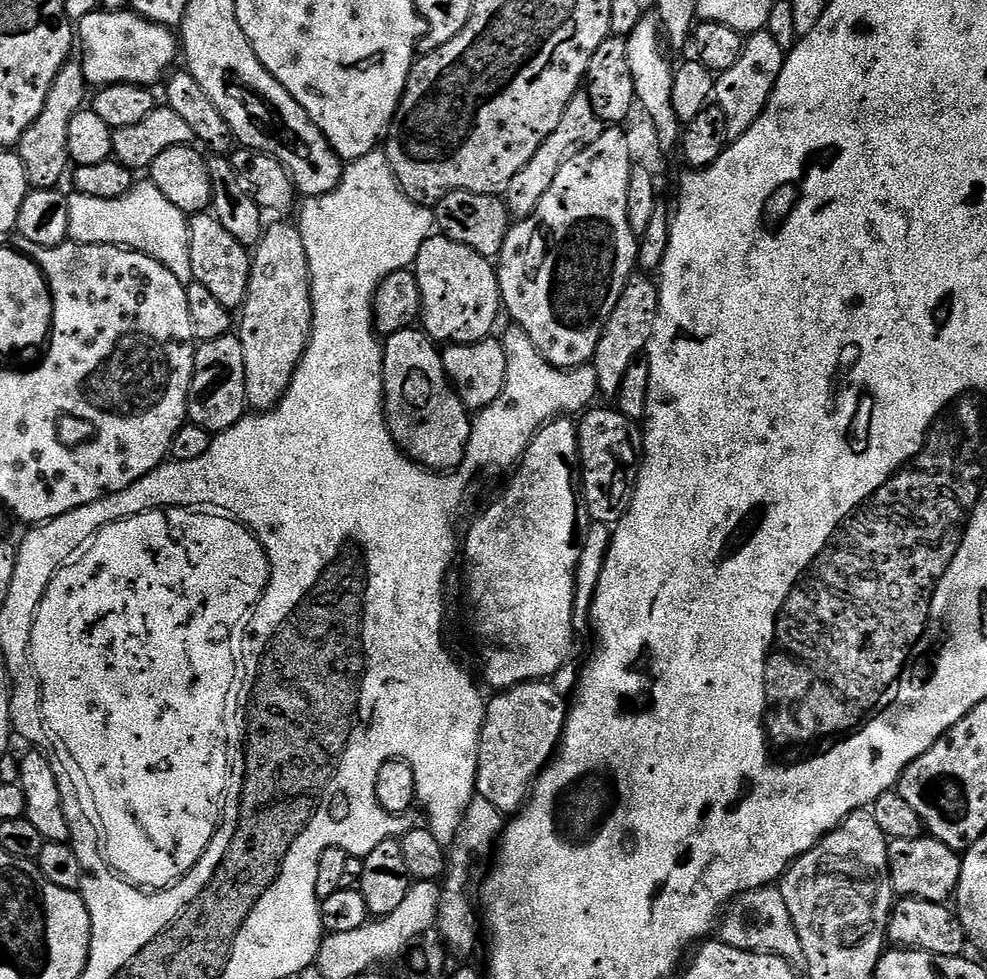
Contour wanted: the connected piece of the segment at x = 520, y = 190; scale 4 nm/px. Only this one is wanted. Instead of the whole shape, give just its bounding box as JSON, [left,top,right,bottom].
[502,91,606,221]

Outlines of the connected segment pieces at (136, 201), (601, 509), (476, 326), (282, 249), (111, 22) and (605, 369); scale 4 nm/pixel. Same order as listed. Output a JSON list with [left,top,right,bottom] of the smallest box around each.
[[68,182,193,285],[576,407,642,526],[414,234,502,345],[238,223,312,410],[78,10,178,85],[590,274,660,398]]

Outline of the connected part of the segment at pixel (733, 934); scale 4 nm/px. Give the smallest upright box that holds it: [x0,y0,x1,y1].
[718,886,804,962]

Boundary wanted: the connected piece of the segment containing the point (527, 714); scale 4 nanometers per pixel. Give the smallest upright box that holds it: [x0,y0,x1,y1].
[476,680,570,814]

